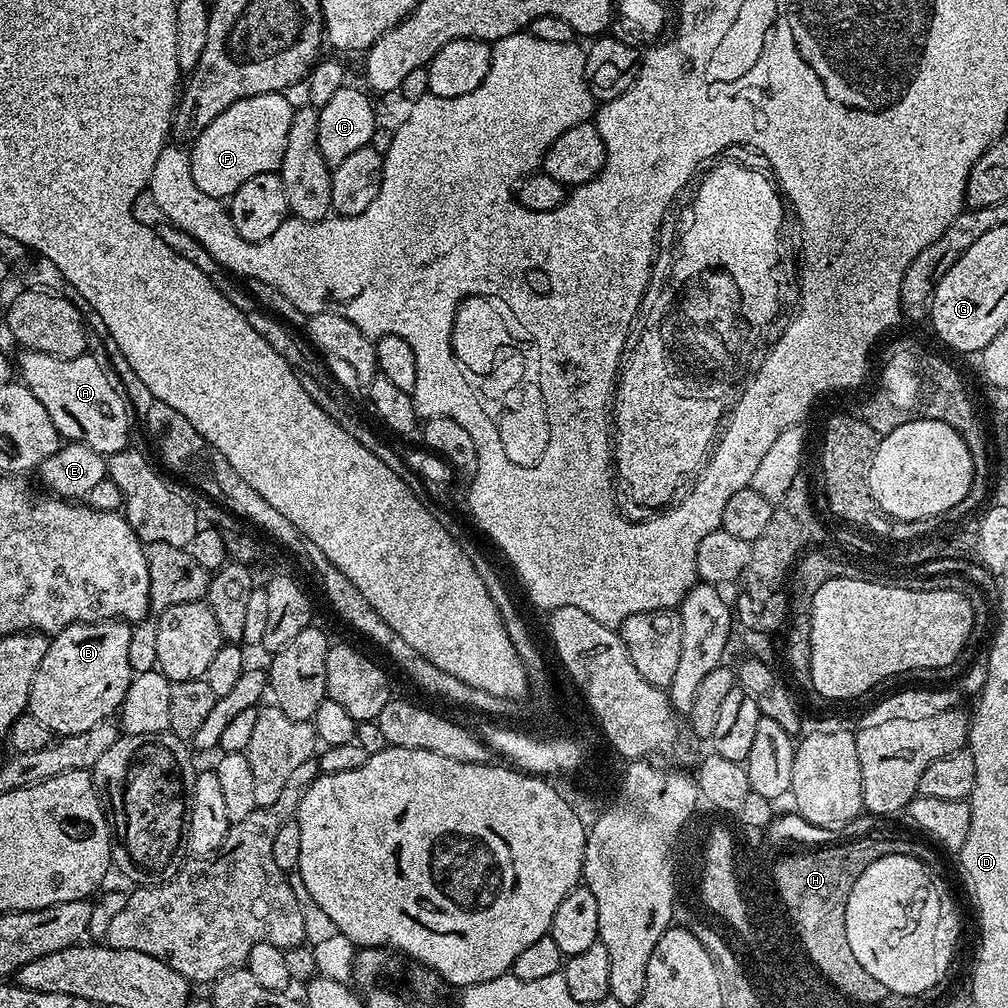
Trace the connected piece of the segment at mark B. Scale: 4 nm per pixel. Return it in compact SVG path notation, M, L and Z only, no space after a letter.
M123 620L71 624L48 641L46 658L34 674L28 712L57 737L82 734L90 726L115 717L134 675L130 666L133 625Z

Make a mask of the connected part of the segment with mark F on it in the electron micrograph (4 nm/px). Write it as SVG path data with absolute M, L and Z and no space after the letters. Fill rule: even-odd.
M267 92L250 98L242 98L231 104L206 130L202 130L191 141L188 157L190 158L190 174L194 174L194 182L202 194L210 194L215 200L223 201L231 198L249 178L254 174L266 174L267 172L279 173L282 166L282 154L286 154L286 138L292 125L293 109L284 108L285 97L279 92Z

